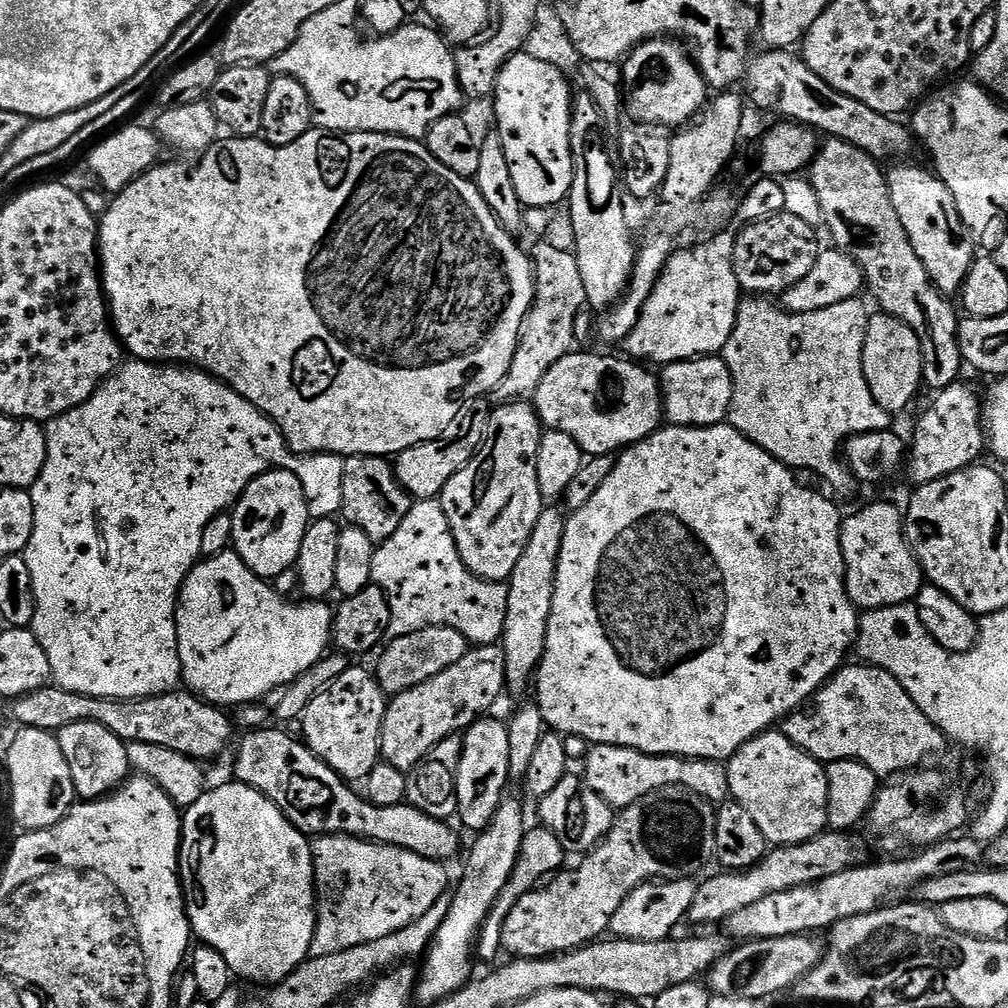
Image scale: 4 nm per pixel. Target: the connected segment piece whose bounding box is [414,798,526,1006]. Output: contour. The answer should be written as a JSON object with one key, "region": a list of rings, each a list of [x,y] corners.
{"region":[[[505,798],[501,800],[490,826],[486,826],[484,831],[473,839],[476,841],[468,852],[464,877],[461,878],[456,893],[455,888],[451,893],[448,914],[435,940],[428,945],[422,960],[424,969],[419,969],[418,972],[418,985],[414,992],[422,1003],[439,1005],[440,1001],[453,996],[459,988],[464,987],[473,975],[472,956],[474,960],[474,949],[478,944],[480,930],[491,914],[492,907],[498,902],[504,887],[510,882],[510,874],[514,874],[525,831],[523,802]]]}

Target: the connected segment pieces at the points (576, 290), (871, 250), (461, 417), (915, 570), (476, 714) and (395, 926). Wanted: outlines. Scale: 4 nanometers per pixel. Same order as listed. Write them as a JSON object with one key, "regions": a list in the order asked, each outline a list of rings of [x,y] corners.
{"regions":[[[[538,242],[531,248],[530,258],[536,273],[536,296],[532,309],[523,322],[510,370],[501,387],[492,394],[498,402],[511,401],[512,394],[535,395],[538,384],[550,366],[573,351],[576,318],[588,304],[581,271],[578,270],[577,260],[571,251],[566,252],[548,242]]],[[[828,138],[819,145],[815,160],[810,165],[812,172],[812,188],[816,191],[816,204],[824,215],[824,224],[832,235],[831,243],[840,252],[856,261],[864,273],[867,291],[876,295],[880,303],[881,313],[898,318],[914,330],[922,350],[923,383],[932,390],[948,388],[961,379],[960,368],[965,367],[964,359],[958,346],[958,330],[961,317],[956,316],[956,308],[949,297],[939,292],[932,285],[932,279],[926,274],[918,254],[914,254],[914,246],[910,246],[910,238],[906,230],[902,230],[902,222],[898,218],[898,210],[894,210],[894,202],[888,193],[888,178],[885,169],[872,156],[866,155],[858,146],[850,146],[850,142]]],[[[484,398],[466,402],[466,406],[458,410],[458,418],[454,418],[454,422],[441,436],[418,446],[410,446],[410,450],[395,457],[396,480],[408,491],[413,501],[437,499],[446,482],[450,482],[458,470],[462,470],[476,457],[476,451],[488,437],[488,423],[493,410],[493,405],[488,402]]],[[[868,504],[853,516],[845,515],[840,525],[840,545],[844,559],[844,585],[857,609],[885,608],[915,601],[926,583],[924,569],[916,561],[904,534],[904,516],[892,504]]],[[[499,643],[482,644],[469,647],[468,653],[450,670],[442,670],[430,682],[422,682],[422,686],[414,686],[414,690],[406,690],[402,694],[391,697],[388,701],[386,718],[382,722],[382,738],[380,739],[380,754],[383,763],[390,766],[398,766],[405,774],[412,771],[416,765],[421,764],[426,754],[432,751],[438,742],[442,742],[447,736],[455,736],[463,733],[477,719],[485,715],[484,712],[500,695],[505,695],[506,685],[506,658],[504,649]]],[[[318,836],[311,841],[311,846],[312,865],[316,875],[317,910],[317,928],[314,930],[312,956],[338,954],[342,950],[350,950],[354,946],[362,946],[366,942],[378,942],[378,938],[386,938],[386,934],[394,934],[398,930],[410,926],[410,922],[418,922],[418,918],[422,918],[422,914],[426,914],[426,910],[430,910],[430,906],[434,906],[434,902],[445,899],[446,893],[449,891],[448,872],[444,869],[447,867],[443,863],[422,858],[410,850],[402,850],[401,848],[386,846],[385,844],[372,844],[369,840],[359,840],[353,836]]]]}

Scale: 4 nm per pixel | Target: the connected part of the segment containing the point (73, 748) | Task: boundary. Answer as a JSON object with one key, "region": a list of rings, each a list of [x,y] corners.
{"region":[[[92,721],[68,725],[58,732],[62,754],[70,766],[77,797],[81,801],[99,800],[115,793],[130,776],[130,748],[110,730]]]}

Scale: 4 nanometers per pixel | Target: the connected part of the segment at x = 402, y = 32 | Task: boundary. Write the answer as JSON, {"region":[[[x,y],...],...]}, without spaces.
{"region":[[[338,2],[334,6],[330,6],[330,10],[322,10],[322,14],[314,14],[314,18],[310,18],[310,22],[306,22],[302,26],[295,42],[274,62],[275,75],[293,76],[298,78],[298,82],[302,82],[306,94],[310,94],[313,125],[321,128],[323,132],[387,132],[389,136],[405,136],[408,140],[423,141],[436,122],[441,120],[443,116],[453,115],[459,109],[456,107],[462,102],[465,103],[466,100],[464,93],[460,91],[460,83],[456,73],[456,58],[449,41],[435,27],[429,26],[427,23],[424,25],[411,24],[411,22],[405,23],[396,32],[370,38],[374,40],[360,40],[360,30],[362,31],[360,23],[361,5],[356,2],[355,4]]]}

